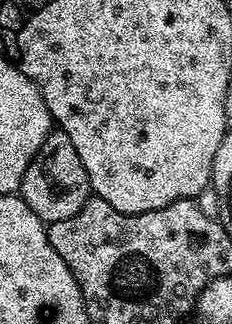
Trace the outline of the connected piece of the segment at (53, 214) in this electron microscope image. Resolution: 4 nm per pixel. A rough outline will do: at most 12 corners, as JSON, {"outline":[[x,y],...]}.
{"outline":[[54,128],[19,196],[46,223],[71,219],[91,196],[83,159]]}

